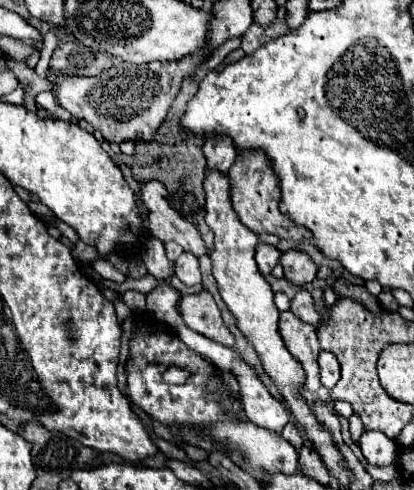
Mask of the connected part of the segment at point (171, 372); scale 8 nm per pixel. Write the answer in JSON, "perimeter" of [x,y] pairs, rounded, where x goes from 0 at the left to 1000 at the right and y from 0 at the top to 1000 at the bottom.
{"perimeter":[[[411,749],[401,761],[396,761],[396,778],[401,782],[444,782],[454,773],[454,757],[440,757],[430,749]]]}

